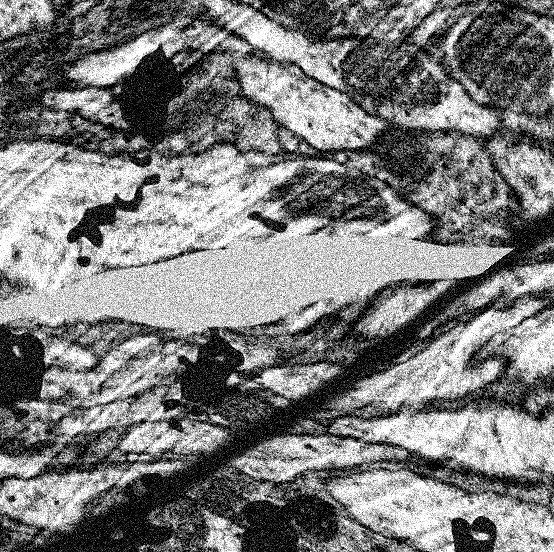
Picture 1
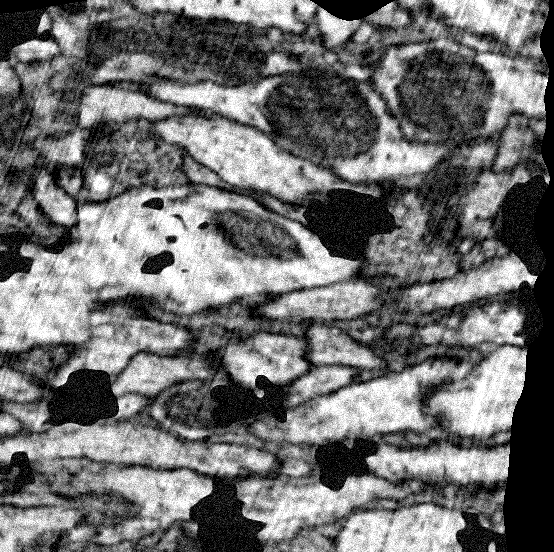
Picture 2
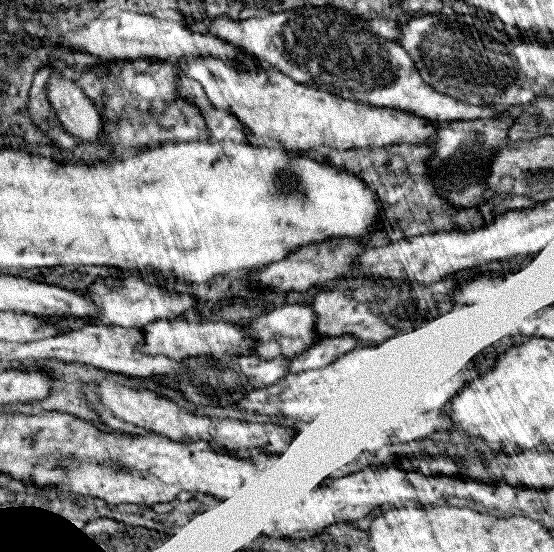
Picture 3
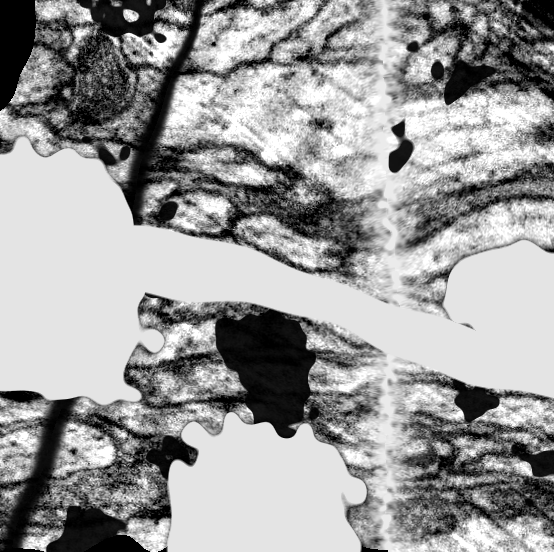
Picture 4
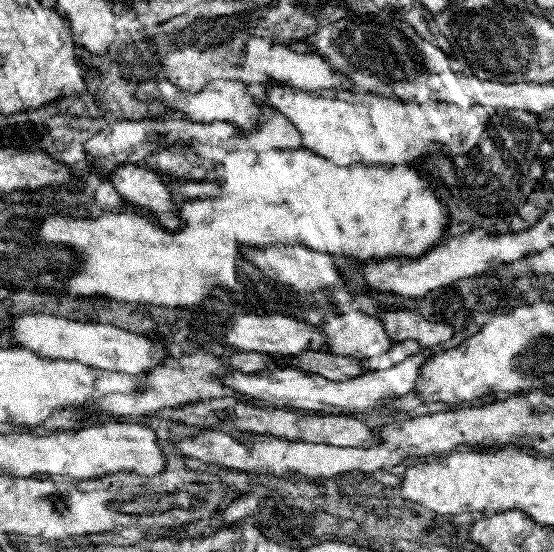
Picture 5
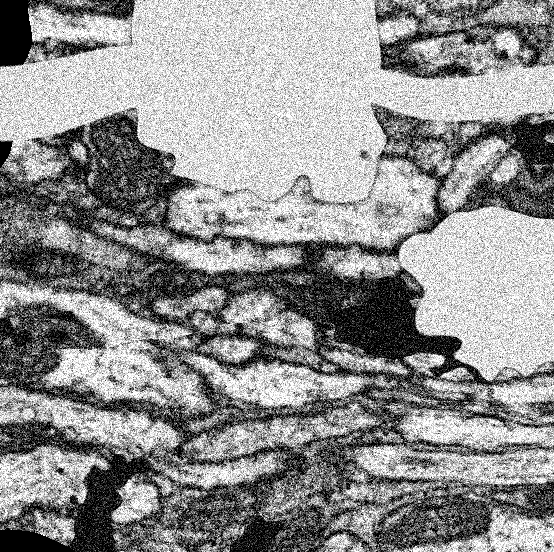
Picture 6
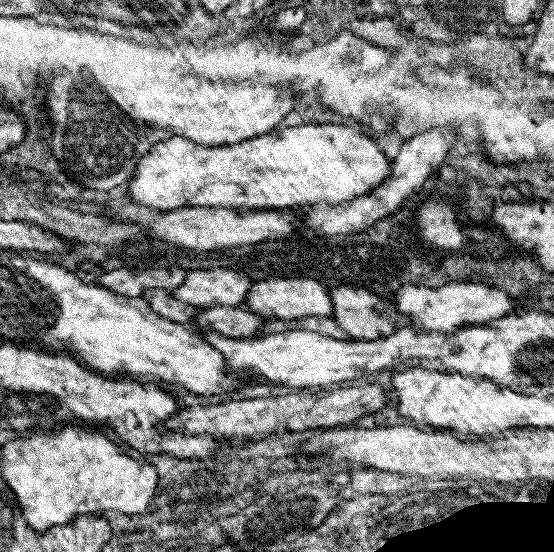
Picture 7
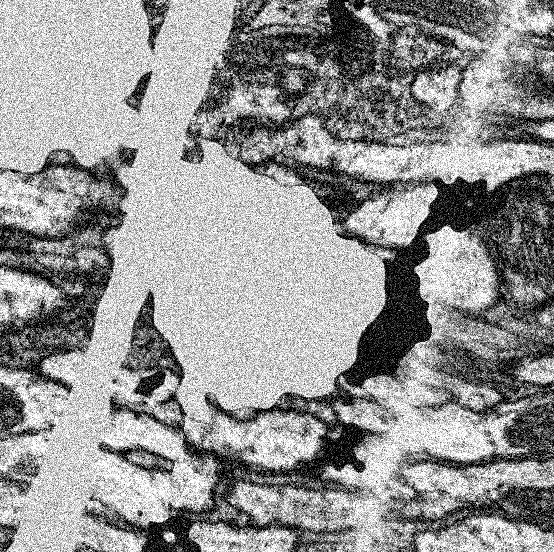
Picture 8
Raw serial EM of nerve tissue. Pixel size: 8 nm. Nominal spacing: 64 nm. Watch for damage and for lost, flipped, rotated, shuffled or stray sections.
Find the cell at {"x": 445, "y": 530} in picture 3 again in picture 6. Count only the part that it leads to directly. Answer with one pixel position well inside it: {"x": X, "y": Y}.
{"x": 7, "y": 483}

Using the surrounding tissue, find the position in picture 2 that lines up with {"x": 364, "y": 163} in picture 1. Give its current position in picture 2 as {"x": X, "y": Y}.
{"x": 277, "y": 203}

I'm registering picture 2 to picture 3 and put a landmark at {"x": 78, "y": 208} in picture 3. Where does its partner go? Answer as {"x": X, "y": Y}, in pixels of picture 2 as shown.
{"x": 56, "y": 286}

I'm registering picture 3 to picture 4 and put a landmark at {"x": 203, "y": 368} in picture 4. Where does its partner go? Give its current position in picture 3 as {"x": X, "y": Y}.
{"x": 256, "y": 430}

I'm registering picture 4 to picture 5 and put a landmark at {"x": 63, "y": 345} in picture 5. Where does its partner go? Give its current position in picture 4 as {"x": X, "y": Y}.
{"x": 503, "y": 234}

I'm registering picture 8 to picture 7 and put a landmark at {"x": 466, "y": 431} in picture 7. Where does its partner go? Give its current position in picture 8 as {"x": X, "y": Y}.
{"x": 107, "y": 508}

